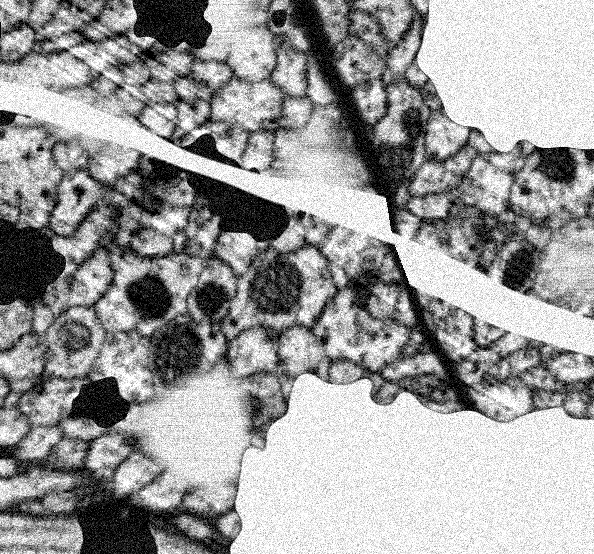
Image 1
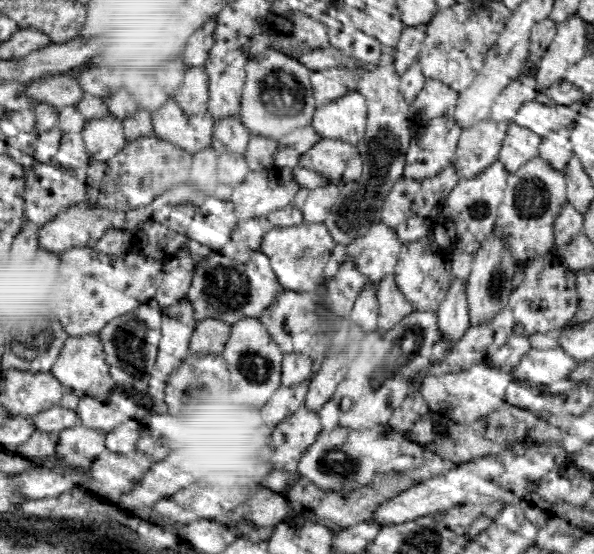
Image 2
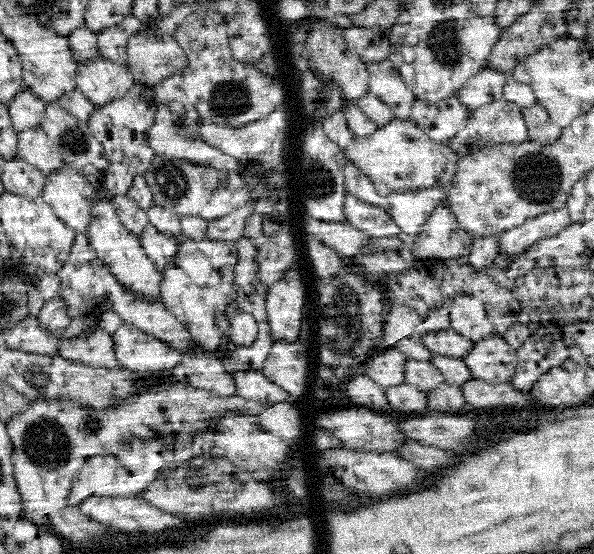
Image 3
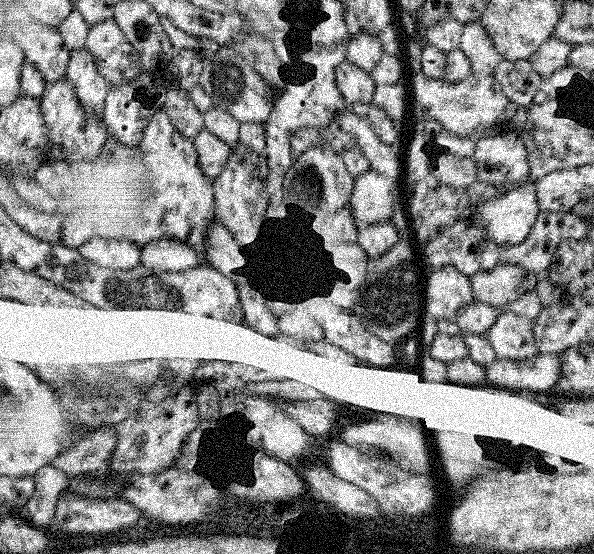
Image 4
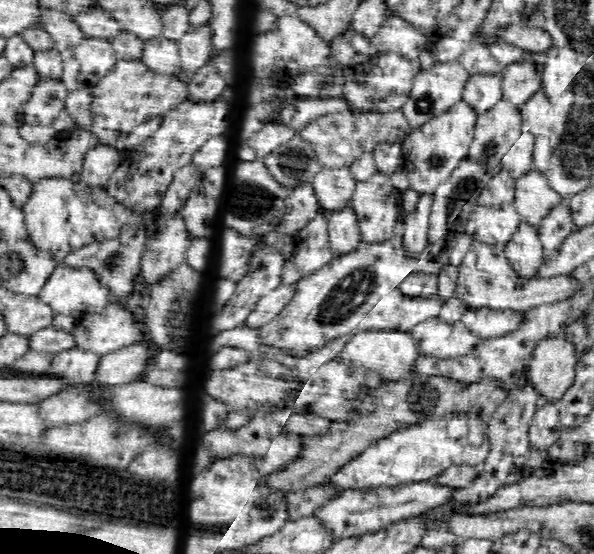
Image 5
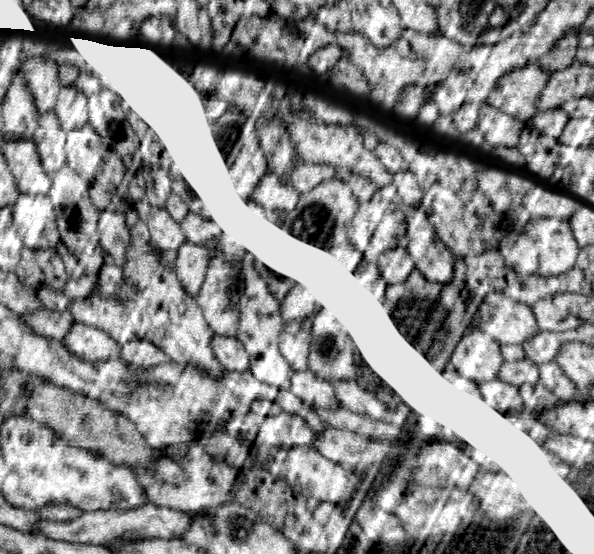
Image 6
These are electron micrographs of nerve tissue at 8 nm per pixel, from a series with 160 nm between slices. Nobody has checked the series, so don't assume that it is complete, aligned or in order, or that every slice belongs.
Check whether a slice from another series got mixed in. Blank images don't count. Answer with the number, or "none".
none

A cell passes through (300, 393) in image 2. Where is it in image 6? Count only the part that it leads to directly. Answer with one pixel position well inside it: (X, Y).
(260, 328)

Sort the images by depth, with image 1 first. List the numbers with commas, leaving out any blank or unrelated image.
1, 2, 5, 6, 4, 3

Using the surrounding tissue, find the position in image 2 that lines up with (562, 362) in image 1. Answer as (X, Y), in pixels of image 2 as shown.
(547, 371)

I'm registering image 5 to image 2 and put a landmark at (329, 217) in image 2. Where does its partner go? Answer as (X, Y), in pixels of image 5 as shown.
(277, 160)

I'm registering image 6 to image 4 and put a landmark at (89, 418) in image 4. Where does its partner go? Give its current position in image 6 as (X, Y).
(94, 459)

